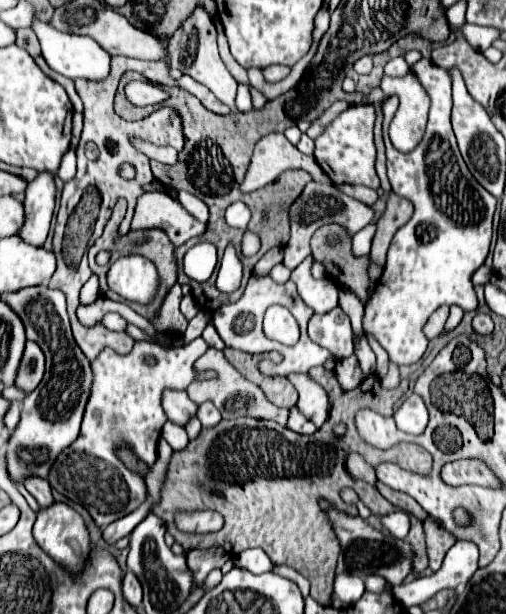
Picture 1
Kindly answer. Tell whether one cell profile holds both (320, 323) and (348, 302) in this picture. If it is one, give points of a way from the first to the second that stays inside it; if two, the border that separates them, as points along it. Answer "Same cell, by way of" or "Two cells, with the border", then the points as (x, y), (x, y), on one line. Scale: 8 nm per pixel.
Two cells, with the border (338, 307), (342, 308), (342, 310), (344, 310), (344, 312), (350, 317), (353, 333), (356, 334), (357, 338)

